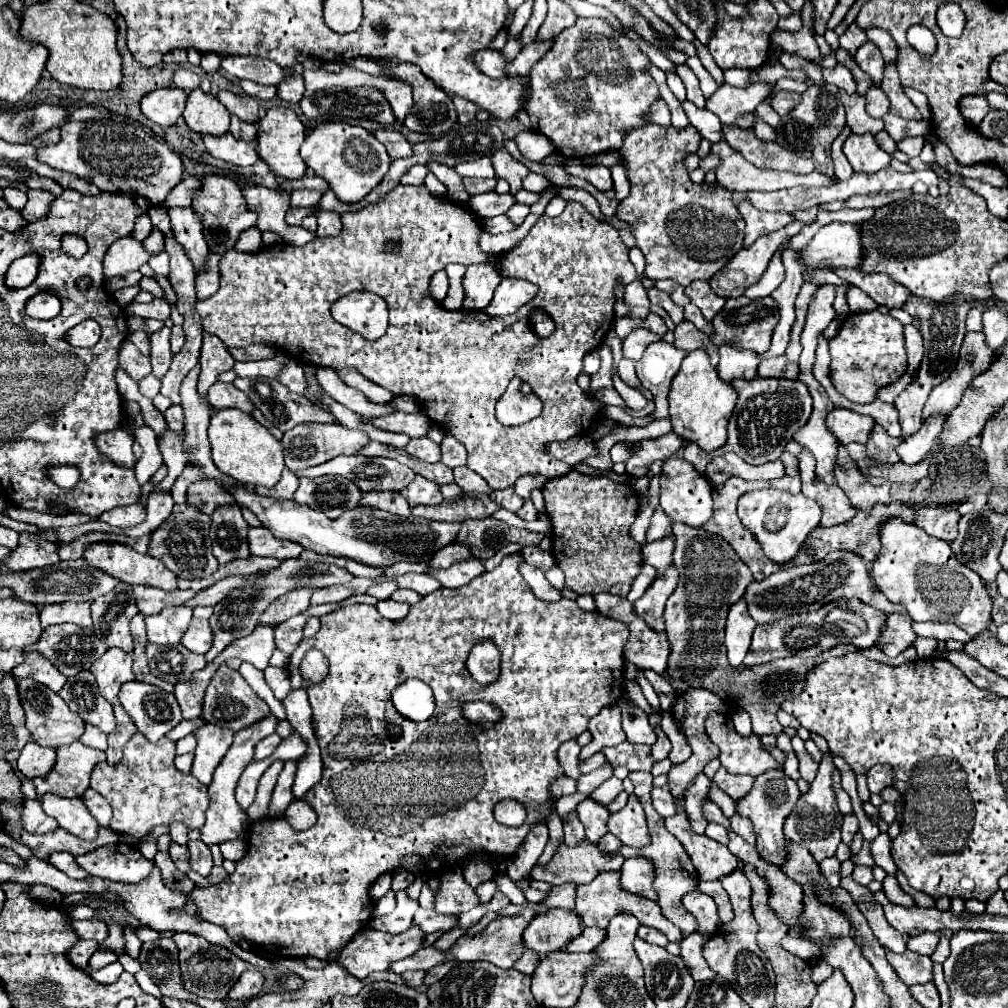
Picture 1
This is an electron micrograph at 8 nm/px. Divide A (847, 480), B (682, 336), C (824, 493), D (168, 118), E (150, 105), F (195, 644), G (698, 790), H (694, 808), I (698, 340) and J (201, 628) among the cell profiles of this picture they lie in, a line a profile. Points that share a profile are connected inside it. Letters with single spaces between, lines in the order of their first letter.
A
B I
C
D E
F J
G H

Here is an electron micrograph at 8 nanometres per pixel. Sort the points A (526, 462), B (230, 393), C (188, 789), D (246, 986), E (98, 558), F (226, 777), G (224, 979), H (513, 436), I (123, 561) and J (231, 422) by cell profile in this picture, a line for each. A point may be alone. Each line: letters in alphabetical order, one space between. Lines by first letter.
A H
B
C
D
E I
F
G
J

